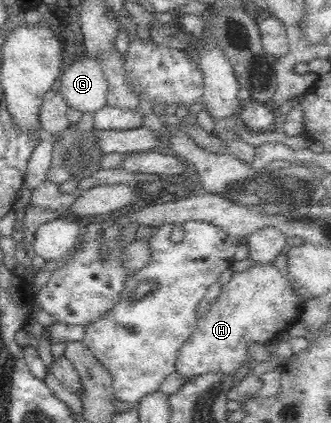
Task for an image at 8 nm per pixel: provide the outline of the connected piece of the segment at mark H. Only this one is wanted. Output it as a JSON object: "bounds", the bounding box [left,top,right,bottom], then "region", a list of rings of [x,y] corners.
{"bounds":[175,264,302,377],"region":[[[256,264],[243,273],[234,273],[228,283],[221,285],[219,297],[209,304],[205,315],[197,319],[194,333],[180,347],[175,371],[183,377],[208,372],[234,375],[244,362],[252,361],[247,343],[266,345],[277,340],[276,335],[300,321],[301,307],[302,300],[295,296],[289,281],[271,264]]]}

